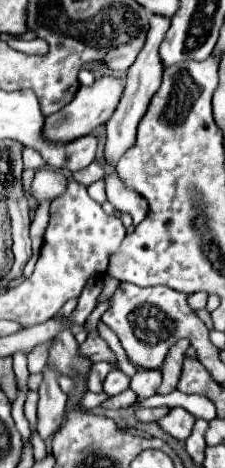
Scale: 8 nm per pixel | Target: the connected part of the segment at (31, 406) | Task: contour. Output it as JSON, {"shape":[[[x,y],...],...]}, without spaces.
{"shape":[[[29,391],[29,395],[27,395],[27,401],[25,401],[25,417],[27,417],[27,421],[29,421],[29,425],[31,425],[31,429],[35,427],[35,411],[37,411],[37,399],[39,399],[39,395],[37,395],[37,391]]]}

